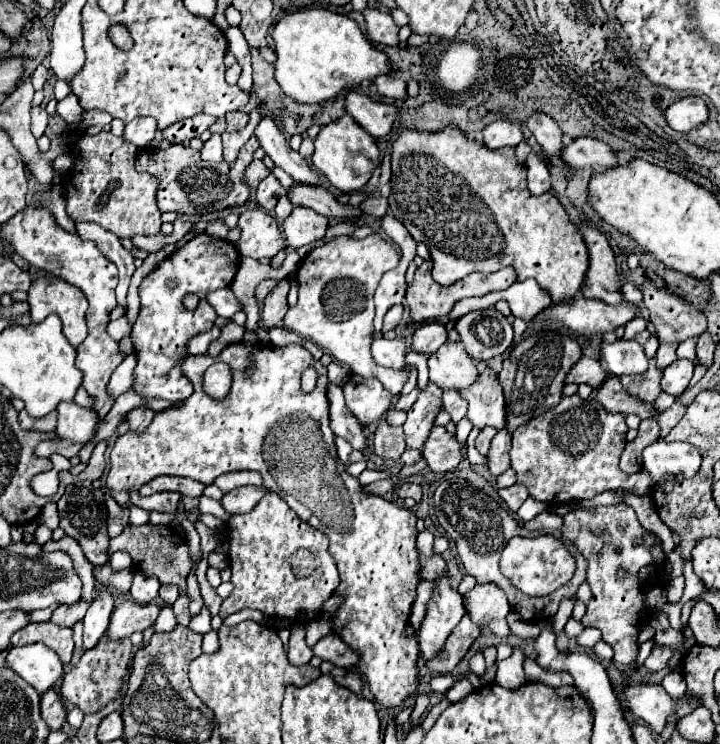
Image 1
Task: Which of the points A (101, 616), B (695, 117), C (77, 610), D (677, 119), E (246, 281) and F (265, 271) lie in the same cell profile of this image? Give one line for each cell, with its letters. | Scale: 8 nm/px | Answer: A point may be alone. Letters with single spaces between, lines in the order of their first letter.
A
B D
C
E F

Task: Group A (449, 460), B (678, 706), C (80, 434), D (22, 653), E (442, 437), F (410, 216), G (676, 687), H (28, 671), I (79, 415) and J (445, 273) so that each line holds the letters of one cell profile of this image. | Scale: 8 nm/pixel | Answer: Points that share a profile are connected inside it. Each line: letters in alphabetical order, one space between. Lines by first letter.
A E
B
C I
D H
F J
G

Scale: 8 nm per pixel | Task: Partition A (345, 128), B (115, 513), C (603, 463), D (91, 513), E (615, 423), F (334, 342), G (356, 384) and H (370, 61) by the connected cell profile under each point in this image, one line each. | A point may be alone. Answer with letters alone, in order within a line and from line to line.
A
B
C E
D
F
G
H

